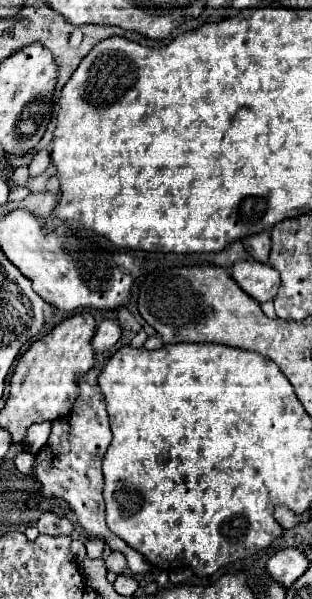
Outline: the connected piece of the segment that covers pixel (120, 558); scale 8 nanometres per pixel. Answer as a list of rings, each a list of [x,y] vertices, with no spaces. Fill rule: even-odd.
[[[112,551],[106,559],[106,567],[108,567],[108,571],[114,571],[114,573],[120,575],[120,573],[126,571],[126,557],[118,551]]]

